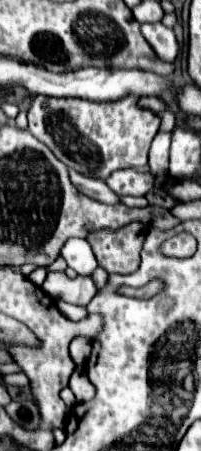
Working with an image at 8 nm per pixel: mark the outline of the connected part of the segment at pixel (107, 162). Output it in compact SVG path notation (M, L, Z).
M35 96L29 104L29 132L39 138L43 144L49 146L49 150L69 168L105 180L111 172L121 168L145 168L147 166L147 152L149 146L159 132L161 118L149 110L137 108L137 98L127 96L117 102L91 102L81 98L51 98L51 96Z

